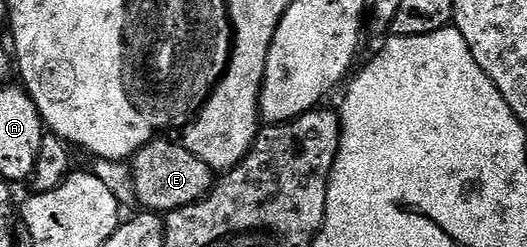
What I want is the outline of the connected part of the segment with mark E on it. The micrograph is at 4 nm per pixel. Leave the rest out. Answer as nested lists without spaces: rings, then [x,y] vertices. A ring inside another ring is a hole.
[[[168,137],[149,142],[131,159],[137,201],[149,212],[168,212],[195,204],[206,198],[215,185],[215,171],[211,167],[203,164],[184,144],[176,146],[165,138]]]

